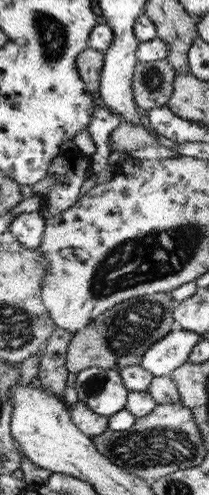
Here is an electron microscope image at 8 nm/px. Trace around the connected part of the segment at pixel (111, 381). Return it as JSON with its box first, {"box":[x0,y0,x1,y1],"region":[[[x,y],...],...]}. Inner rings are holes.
{"box":[77,368,129,417],"region":[[[88,368],[77,373],[78,399],[94,413],[110,417],[125,408],[129,389],[115,369]]]}

